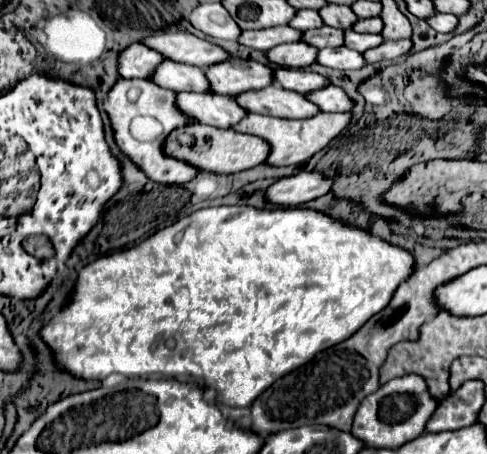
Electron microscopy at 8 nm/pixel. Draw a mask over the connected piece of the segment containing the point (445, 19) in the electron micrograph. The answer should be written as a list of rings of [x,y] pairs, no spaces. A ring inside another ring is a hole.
[[[435,14],[435,16],[431,16],[429,20],[427,20],[427,24],[433,28],[433,30],[437,30],[437,32],[441,32],[441,34],[449,34],[449,32],[453,32],[453,28],[457,28],[457,16],[453,16],[453,14]]]

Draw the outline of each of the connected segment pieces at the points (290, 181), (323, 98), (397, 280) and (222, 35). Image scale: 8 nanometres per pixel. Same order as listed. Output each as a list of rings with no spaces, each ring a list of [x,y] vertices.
[[[301,170],[291,178],[277,180],[267,190],[267,200],[281,206],[299,206],[319,196],[325,196],[327,192],[331,192],[331,188],[333,180],[329,180],[329,176],[323,176],[323,172]]]
[[[327,86],[323,90],[315,90],[307,94],[307,98],[315,102],[323,112],[351,112],[355,106],[355,102],[339,86]]]
[[[253,206],[205,208],[181,218],[169,228],[159,230],[157,234],[153,234],[151,238],[129,250],[113,252],[83,268],[71,304],[65,306],[61,312],[53,314],[51,320],[47,320],[47,324],[41,330],[41,336],[53,348],[59,366],[63,366],[73,376],[85,380],[103,380],[109,374],[123,374],[127,378],[151,376],[151,374],[163,374],[175,378],[189,376],[193,380],[203,378],[207,388],[217,390],[219,404],[243,408],[253,404],[253,400],[261,396],[261,392],[265,392],[269,384],[293,372],[293,368],[301,368],[301,364],[313,360],[317,352],[323,352],[325,348],[341,344],[341,340],[353,336],[353,332],[357,332],[357,328],[361,328],[361,324],[365,324],[369,316],[375,316],[377,312],[381,312],[381,308],[385,308],[385,304],[389,304],[389,296],[393,296],[397,284],[401,284],[401,280],[405,280],[405,276],[411,276],[413,272],[415,272],[415,256],[407,248],[385,242],[383,238],[373,236],[369,230],[347,224],[339,218],[333,218],[313,208],[253,208]]]
[[[213,2],[213,4],[201,4],[199,8],[193,10],[191,14],[191,24],[205,32],[211,38],[219,38],[219,40],[237,40],[237,36],[241,36],[241,28],[237,26],[237,22],[229,16],[229,12],[225,12],[221,2]]]

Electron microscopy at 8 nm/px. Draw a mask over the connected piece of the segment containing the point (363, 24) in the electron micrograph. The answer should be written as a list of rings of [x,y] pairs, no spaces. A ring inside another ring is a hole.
[[[379,16],[375,18],[369,18],[369,20],[357,20],[353,24],[353,30],[355,32],[371,32],[371,34],[379,34],[383,28],[383,20]]]

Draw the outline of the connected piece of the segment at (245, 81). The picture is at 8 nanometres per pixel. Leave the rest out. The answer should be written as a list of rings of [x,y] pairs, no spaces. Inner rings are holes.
[[[231,58],[207,68],[211,92],[237,96],[247,90],[261,90],[273,84],[273,68],[255,60]]]

